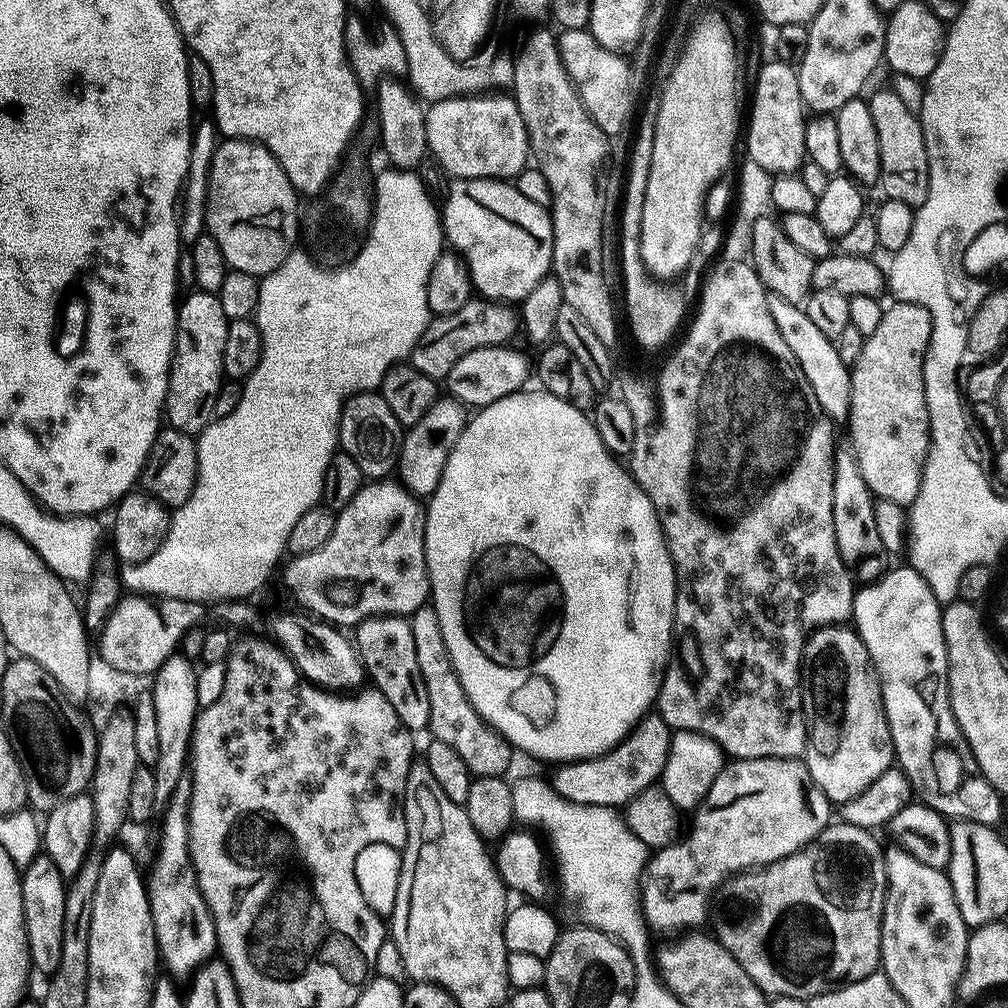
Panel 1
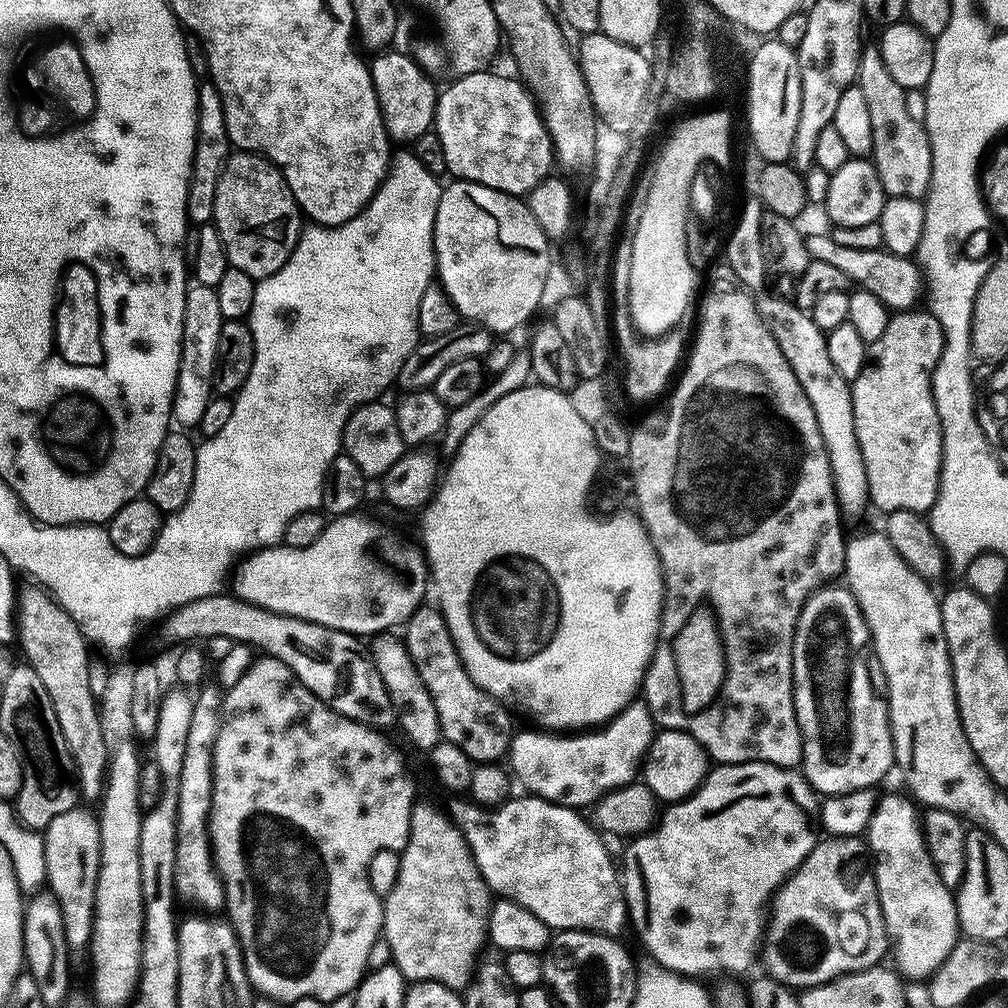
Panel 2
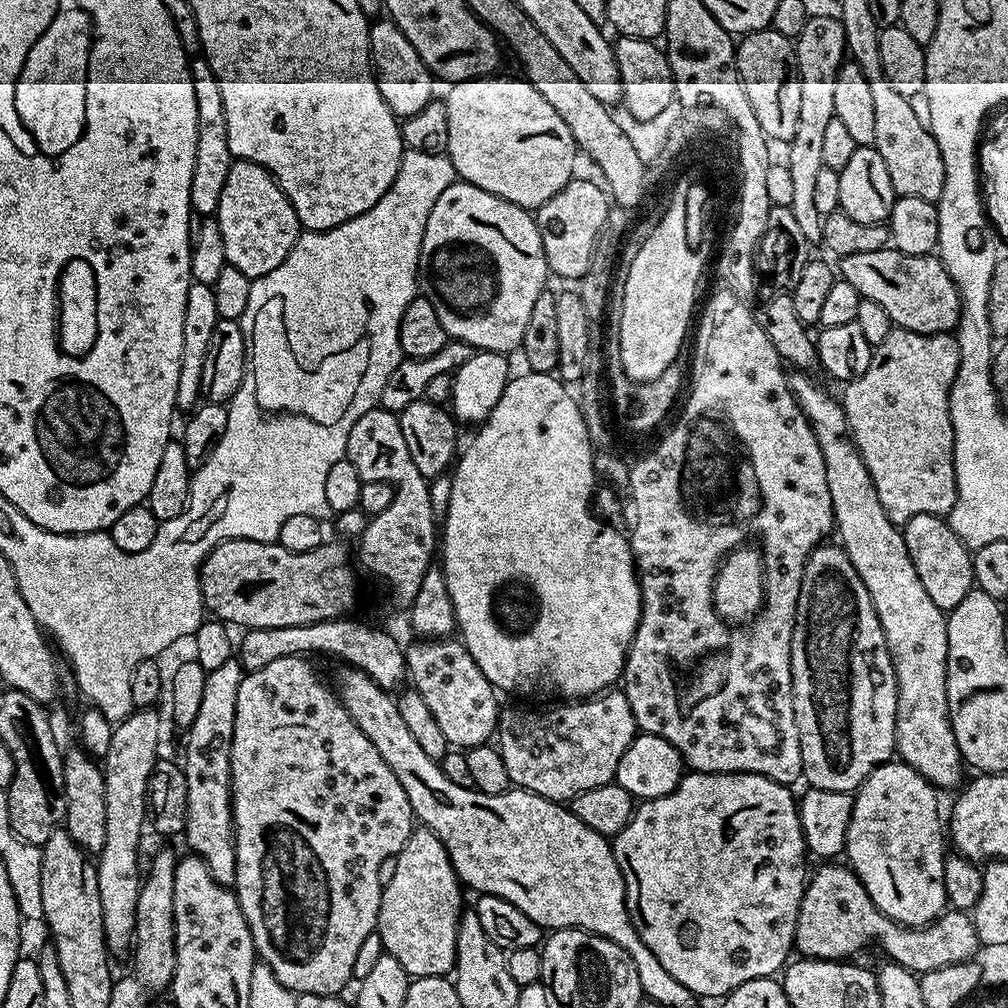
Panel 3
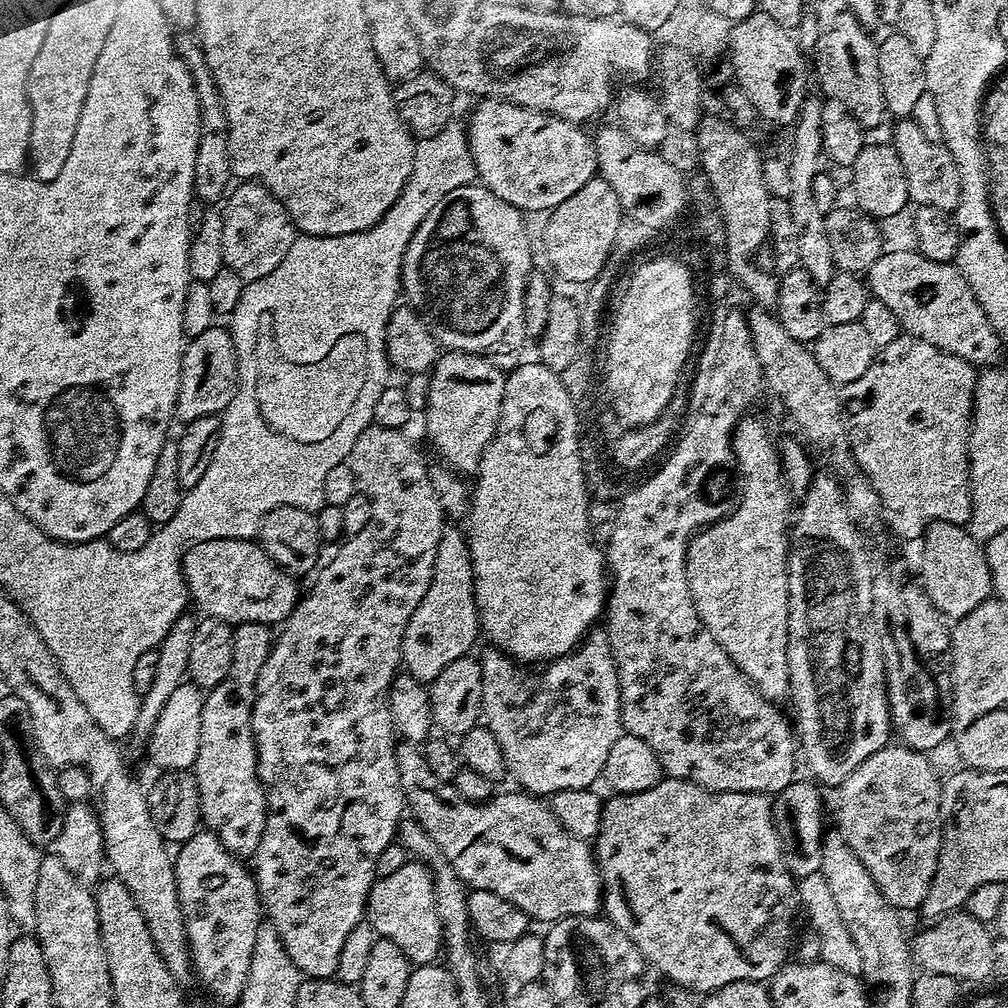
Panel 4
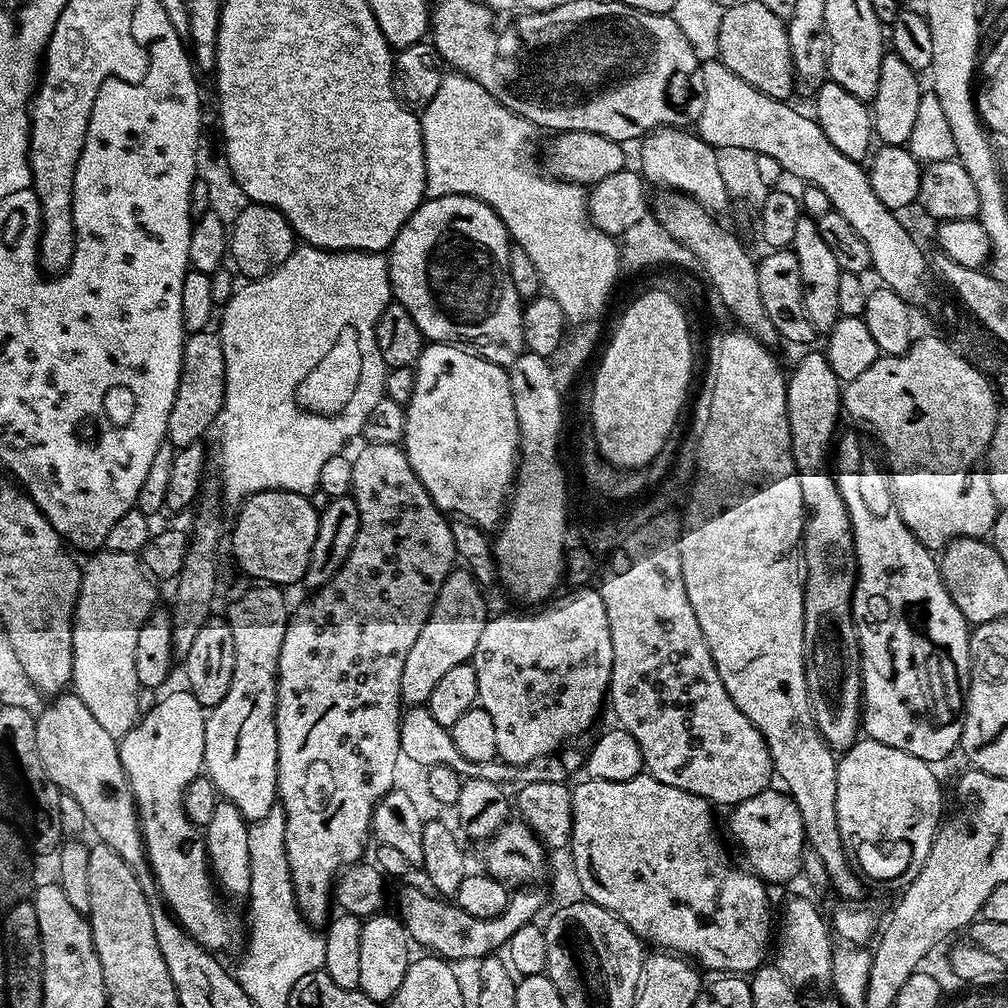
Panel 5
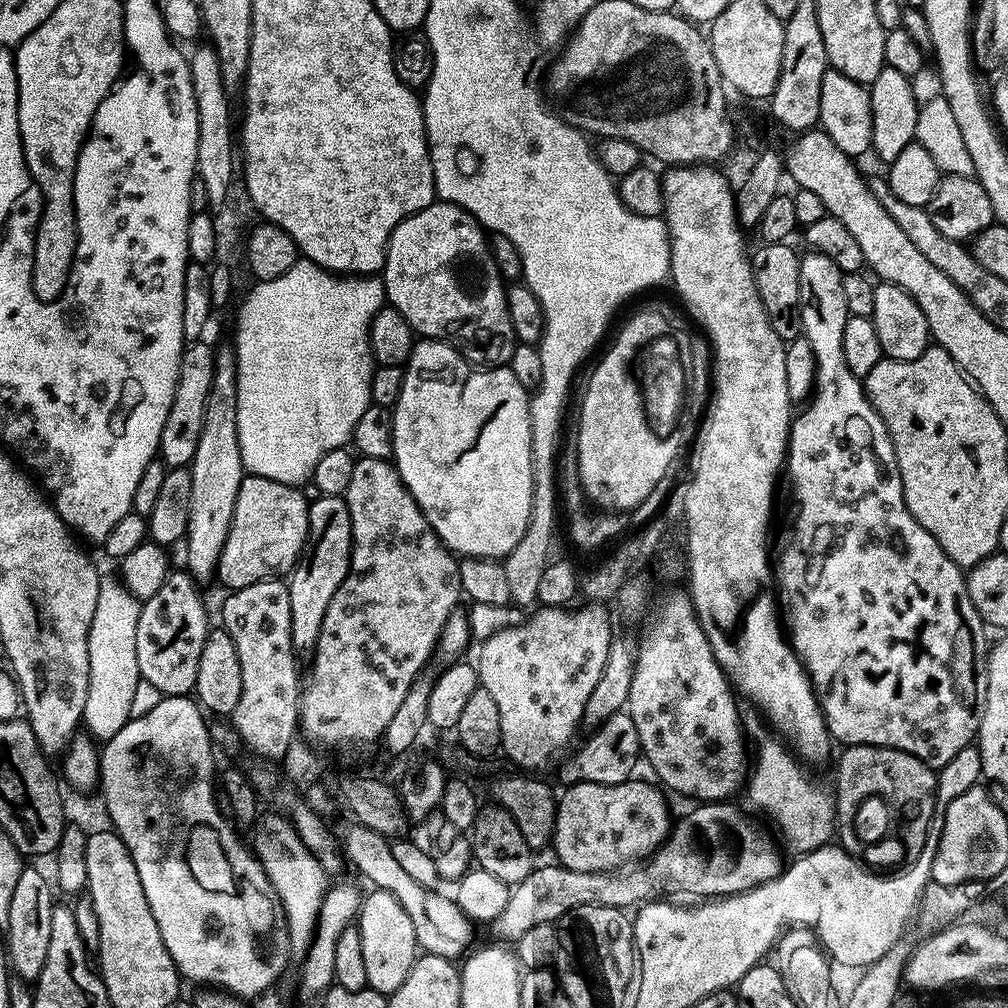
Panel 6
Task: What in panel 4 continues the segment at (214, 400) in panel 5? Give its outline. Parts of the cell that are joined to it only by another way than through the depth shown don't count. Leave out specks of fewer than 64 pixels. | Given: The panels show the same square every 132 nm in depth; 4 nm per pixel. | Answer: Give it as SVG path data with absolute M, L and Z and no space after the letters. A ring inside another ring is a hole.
M213 326L202 334L191 337L184 345L184 357L180 367L180 389L176 399L175 419L187 422L194 418L220 416L230 406L236 391L240 389L240 371L236 347L227 327Z

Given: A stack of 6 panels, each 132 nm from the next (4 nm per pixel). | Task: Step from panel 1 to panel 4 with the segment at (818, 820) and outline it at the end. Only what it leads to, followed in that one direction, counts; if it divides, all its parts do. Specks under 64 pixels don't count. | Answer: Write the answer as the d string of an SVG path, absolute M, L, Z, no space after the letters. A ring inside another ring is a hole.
M662 778L638 794L612 794L609 797L604 800L600 833L594 841L596 865L600 867L603 915L614 926L618 926L618 930L622 930L622 934L626 934L634 946L638 946L651 967L653 964L662 975L672 979L673 985L687 989L692 994L707 994L722 986L730 986L730 982L771 981L789 959L788 951L791 948L793 951L792 923L796 920L796 910L798 912L797 881L784 865L780 836L776 833L776 823L772 821L772 800L763 792L707 792L697 784L671 778Z

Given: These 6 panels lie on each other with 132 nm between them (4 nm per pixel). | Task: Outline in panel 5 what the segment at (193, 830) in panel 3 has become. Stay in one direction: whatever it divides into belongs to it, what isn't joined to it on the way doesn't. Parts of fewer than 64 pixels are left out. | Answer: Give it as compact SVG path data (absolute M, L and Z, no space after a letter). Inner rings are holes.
M257 583L256 588L244 592L228 608L226 619L230 634L234 634L234 678L230 678L230 690L226 698L207 713L204 729L204 768L220 792L243 814L244 819L255 822L266 818L278 804L278 730L276 729L276 683L278 682L278 656L282 654L282 638L286 638L286 626L290 607L284 601L283 587Z

